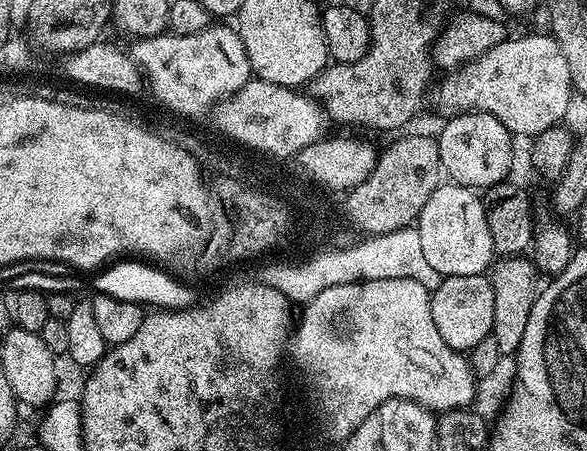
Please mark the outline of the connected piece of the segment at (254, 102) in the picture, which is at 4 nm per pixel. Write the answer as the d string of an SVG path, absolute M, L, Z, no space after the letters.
M250 79L238 93L220 102L216 106L216 113L215 122L224 126L234 137L260 149L285 153L291 159L296 158L303 147L321 140L327 133L327 113L320 101L308 92L260 79Z

